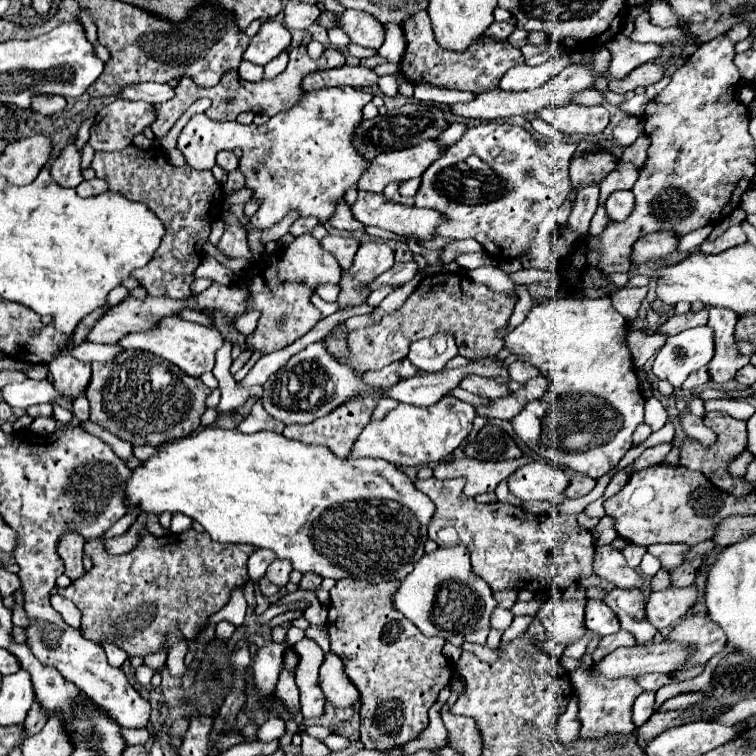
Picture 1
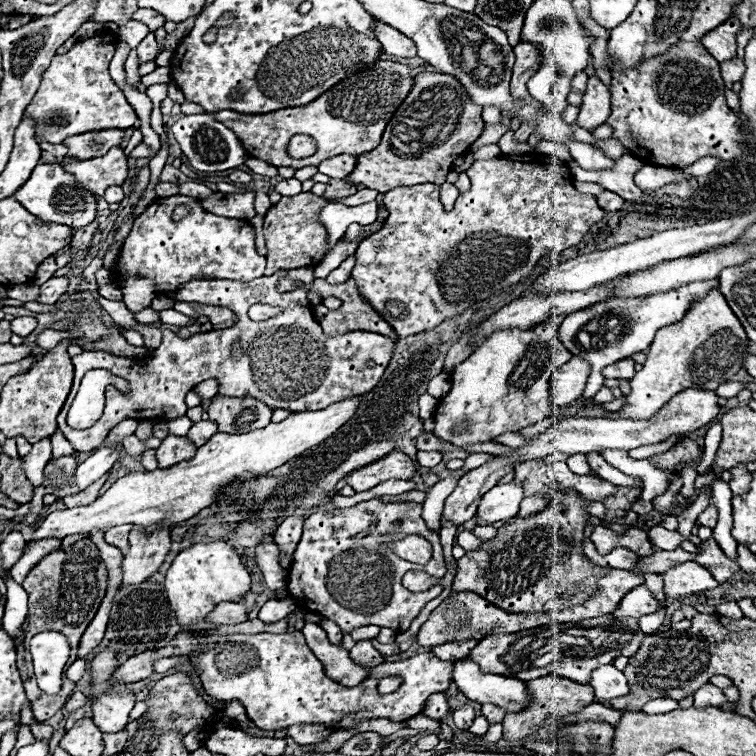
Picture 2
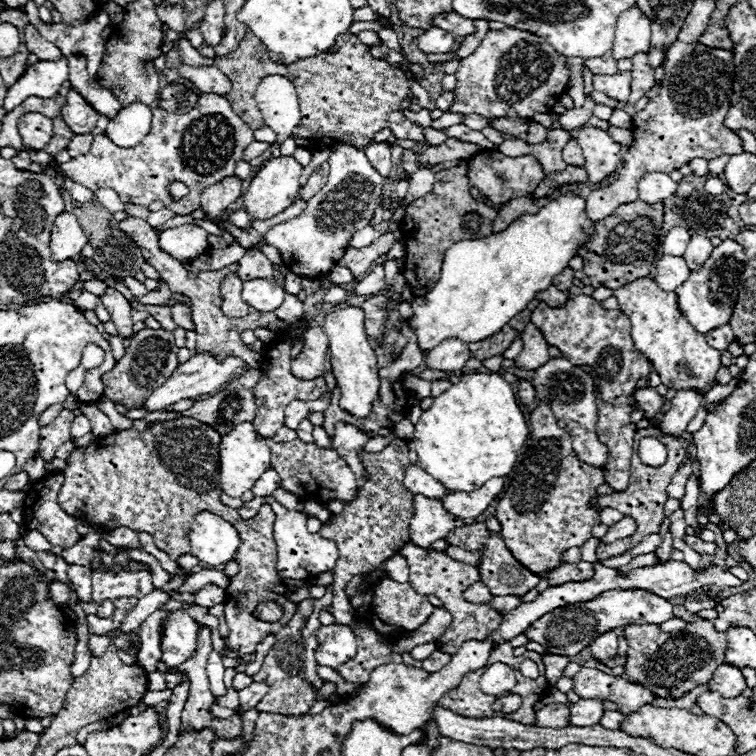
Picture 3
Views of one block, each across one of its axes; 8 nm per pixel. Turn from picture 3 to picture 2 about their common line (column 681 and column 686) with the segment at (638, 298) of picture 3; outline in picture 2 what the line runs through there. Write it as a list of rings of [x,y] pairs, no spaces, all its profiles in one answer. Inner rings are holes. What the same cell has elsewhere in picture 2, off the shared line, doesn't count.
[[[714,288],[704,298],[692,302],[684,318],[672,326],[664,326],[656,332],[656,338],[648,350],[644,368],[630,380],[632,392],[626,396],[626,406],[618,412],[606,414],[606,418],[652,418],[674,394],[688,388],[716,390],[722,382],[732,380],[744,366],[748,354],[748,338],[740,320],[732,314],[724,294]]]

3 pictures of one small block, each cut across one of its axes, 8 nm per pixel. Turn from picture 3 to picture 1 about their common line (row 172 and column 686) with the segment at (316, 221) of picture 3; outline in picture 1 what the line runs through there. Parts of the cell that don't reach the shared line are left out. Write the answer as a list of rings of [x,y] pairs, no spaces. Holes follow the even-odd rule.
[[[698,326],[698,328],[688,328],[676,336],[668,336],[666,344],[658,350],[652,374],[656,374],[660,380],[668,380],[674,388],[680,388],[682,382],[696,372],[698,368],[706,366],[714,356],[714,332],[710,326]]]

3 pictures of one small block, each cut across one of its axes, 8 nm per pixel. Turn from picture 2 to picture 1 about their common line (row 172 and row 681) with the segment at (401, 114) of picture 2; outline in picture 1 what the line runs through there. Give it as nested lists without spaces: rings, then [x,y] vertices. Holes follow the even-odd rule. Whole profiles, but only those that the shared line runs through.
[[[342,578],[330,590],[330,606],[328,606],[328,634],[330,646],[336,656],[344,662],[344,674],[356,684],[362,696],[360,706],[360,740],[368,750],[390,752],[404,746],[410,740],[416,740],[420,732],[428,726],[428,710],[436,702],[438,692],[448,684],[452,674],[452,664],[442,654],[444,638],[428,638],[424,636],[410,620],[404,620],[400,612],[392,608],[390,596],[394,594],[398,582],[380,582],[372,584],[366,580]]]

